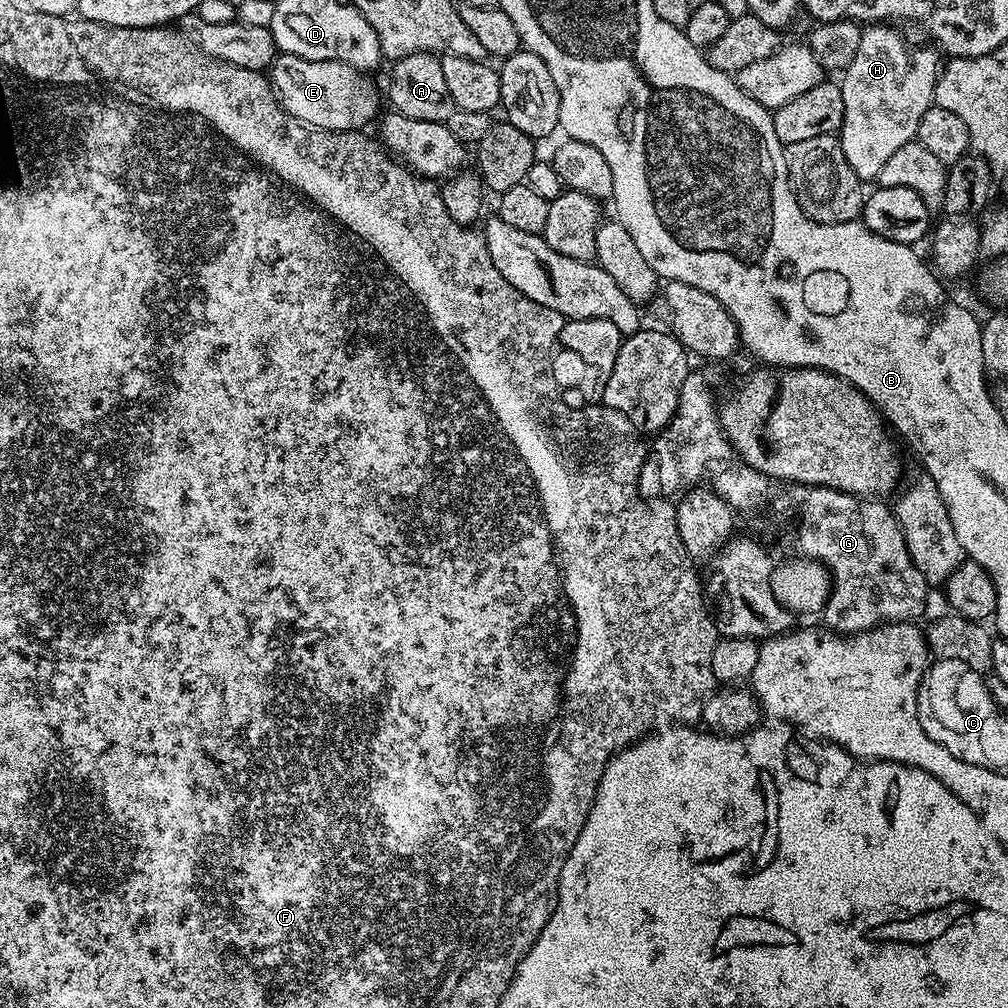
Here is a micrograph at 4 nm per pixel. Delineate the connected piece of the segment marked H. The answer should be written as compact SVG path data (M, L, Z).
M884 22L865 27L857 53L854 54L848 68L842 72L844 80L839 81L844 117L838 139L842 146L842 154L846 154L846 162L850 162L850 170L858 174L861 182L875 181L882 166L886 166L886 161L898 150L902 150L902 146L916 140L918 122L922 122L922 114L926 114L926 110L933 107L934 90L940 77L941 53L932 46L911 48L892 28L895 27Z

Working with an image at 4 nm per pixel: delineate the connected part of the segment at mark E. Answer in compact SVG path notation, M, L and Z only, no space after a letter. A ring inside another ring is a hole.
M287 54L277 55L270 69L270 83L280 107L293 120L310 128L321 128L323 132L364 130L372 119L372 123L377 119L382 92L368 79L357 68L337 60L303 60Z

